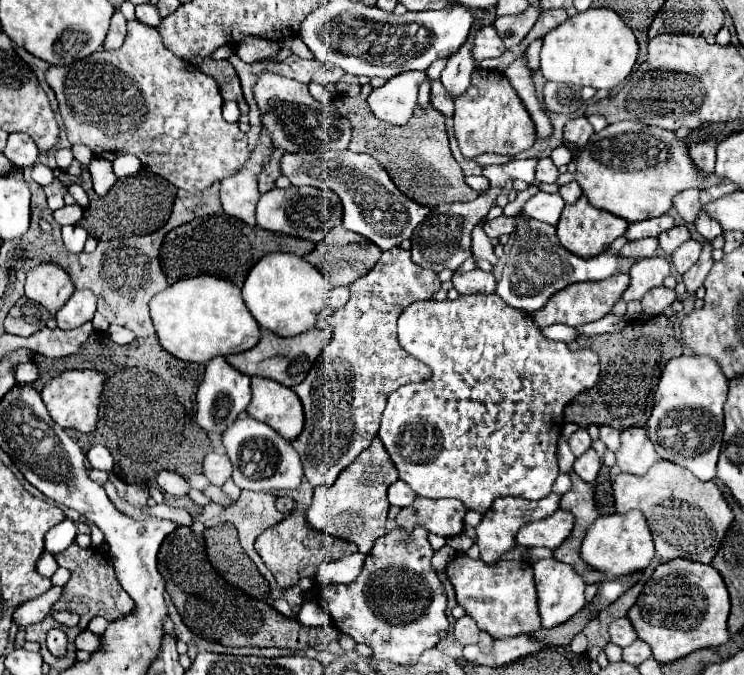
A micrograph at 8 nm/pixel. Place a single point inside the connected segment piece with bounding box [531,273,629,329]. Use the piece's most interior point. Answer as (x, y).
(580, 304)

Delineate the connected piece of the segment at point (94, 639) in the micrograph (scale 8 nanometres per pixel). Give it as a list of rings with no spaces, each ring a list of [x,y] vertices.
[[[85,629],[83,633],[79,633],[79,637],[75,639],[75,647],[77,647],[77,649],[83,649],[83,651],[89,651],[89,653],[99,651],[101,645],[103,645],[101,637],[95,635],[95,633],[91,633],[89,629]]]

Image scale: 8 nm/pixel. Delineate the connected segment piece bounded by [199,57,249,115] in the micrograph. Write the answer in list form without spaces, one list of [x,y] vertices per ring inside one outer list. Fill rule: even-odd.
[[[207,57],[207,59],[201,63],[199,69],[201,69],[203,73],[215,77],[215,81],[219,83],[219,91],[223,93],[223,99],[225,99],[225,101],[237,101],[241,115],[247,115],[249,107],[247,107],[243,95],[239,95],[239,93],[241,93],[239,77],[237,77],[237,73],[235,73],[235,69],[231,67],[229,61],[215,61],[215,59]]]

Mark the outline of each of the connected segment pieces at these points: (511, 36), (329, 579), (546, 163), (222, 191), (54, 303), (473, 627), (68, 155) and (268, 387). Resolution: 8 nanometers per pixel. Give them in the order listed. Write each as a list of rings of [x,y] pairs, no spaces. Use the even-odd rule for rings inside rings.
[[[529,5],[523,13],[519,15],[507,15],[507,17],[499,17],[493,27],[497,29],[501,41],[505,43],[507,49],[515,47],[535,25],[535,21],[539,19],[541,11],[535,5]]]
[[[355,553],[351,557],[343,557],[339,561],[329,561],[321,565],[321,571],[317,575],[319,587],[327,585],[327,583],[349,583],[361,572],[365,557],[361,553]]]
[[[547,157],[539,159],[535,173],[537,173],[537,179],[539,179],[541,183],[555,183],[557,177],[559,177],[557,167],[555,167],[555,165],[551,163],[551,159],[547,159]]]
[[[261,131],[261,143],[253,149],[249,163],[243,171],[235,173],[233,177],[227,177],[221,181],[219,187],[219,199],[223,205],[223,211],[231,217],[241,219],[247,225],[255,225],[255,205],[261,197],[257,191],[257,173],[261,171],[263,163],[271,157],[273,145],[267,137],[267,131]]]
[[[43,261],[29,269],[27,281],[25,281],[25,295],[39,301],[51,311],[51,319],[47,323],[49,329],[55,329],[55,313],[57,309],[73,295],[75,285],[69,277],[69,273],[57,265],[55,261]]]
[[[461,617],[455,627],[453,627],[453,637],[461,643],[461,645],[469,645],[469,643],[477,643],[479,641],[479,627],[471,617]]]
[[[58,149],[55,151],[55,160],[59,169],[66,169],[74,160],[70,149]]]
[[[253,377],[251,389],[253,399],[247,413],[273,427],[283,439],[295,441],[303,429],[303,409],[293,389],[263,377]]]

